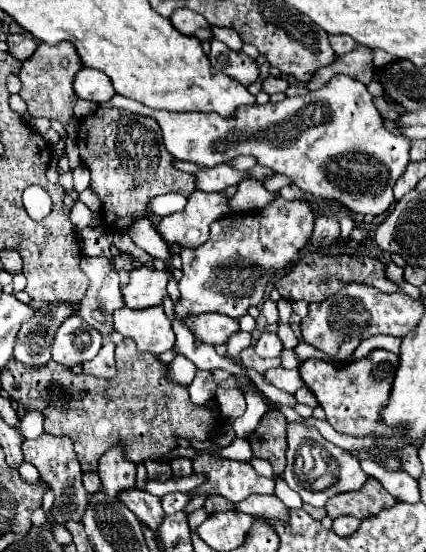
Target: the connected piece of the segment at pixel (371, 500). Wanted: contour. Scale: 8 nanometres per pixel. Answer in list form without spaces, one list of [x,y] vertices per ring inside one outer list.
[[[368,478],[368,482],[354,492],[344,492],[330,502],[326,502],[326,516],[336,520],[338,516],[356,516],[358,520],[366,520],[370,516],[376,516],[386,506],[394,506],[398,502],[394,496],[390,496],[382,484],[376,478]]]

